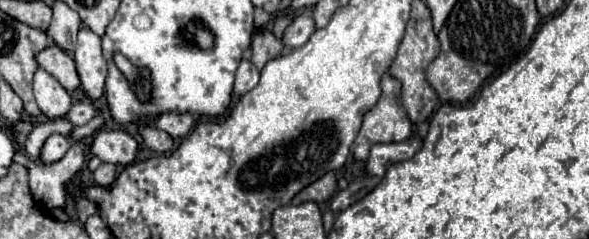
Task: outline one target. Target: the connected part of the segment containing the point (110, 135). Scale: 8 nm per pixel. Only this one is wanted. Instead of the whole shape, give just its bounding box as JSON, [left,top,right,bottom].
[89,129,139,167]

